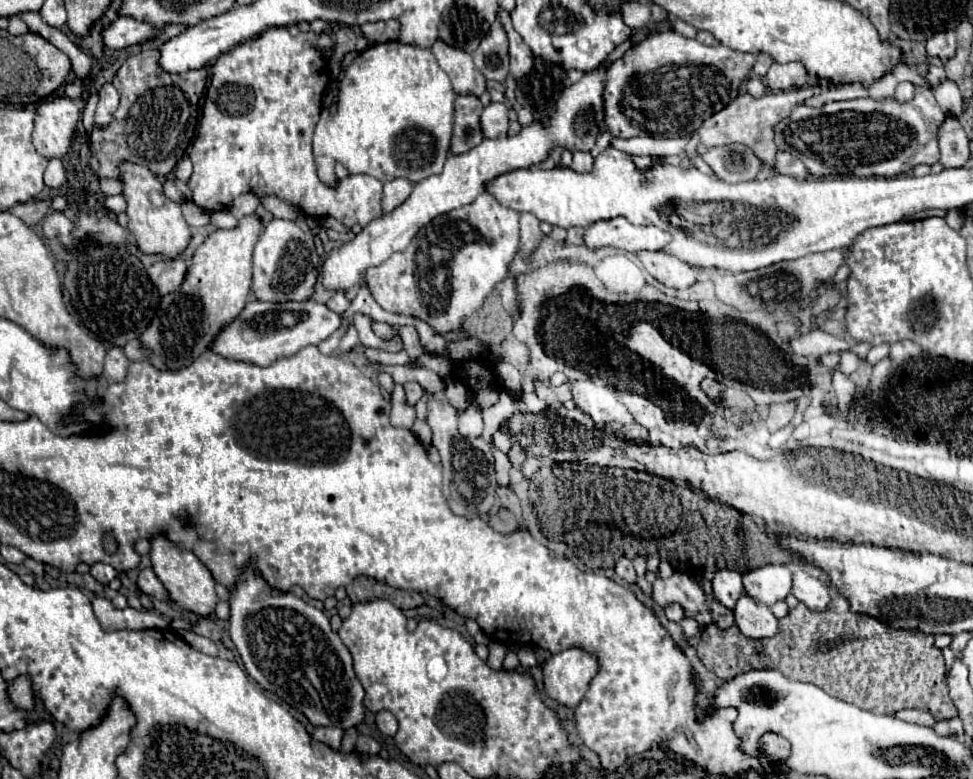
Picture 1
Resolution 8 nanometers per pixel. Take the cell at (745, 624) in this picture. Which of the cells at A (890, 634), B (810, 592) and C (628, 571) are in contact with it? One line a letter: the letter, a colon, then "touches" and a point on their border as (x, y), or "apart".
A: touches (757, 638)
B: apart
C: apart

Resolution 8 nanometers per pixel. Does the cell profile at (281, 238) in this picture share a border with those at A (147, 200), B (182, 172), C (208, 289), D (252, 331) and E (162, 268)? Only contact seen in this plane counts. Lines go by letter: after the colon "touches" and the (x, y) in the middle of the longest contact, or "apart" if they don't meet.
A: apart
B: apart
C: touches (252, 258)
D: touches (279, 302)
E: apart

